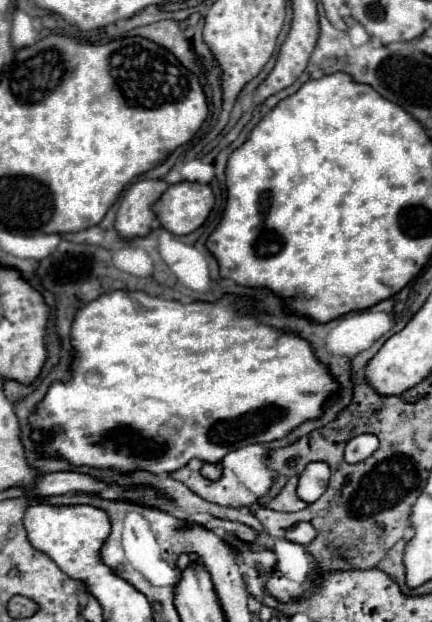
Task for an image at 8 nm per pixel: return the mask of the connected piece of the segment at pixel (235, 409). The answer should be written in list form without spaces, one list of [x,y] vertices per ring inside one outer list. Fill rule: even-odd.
[[[113,291],[105,293],[91,303],[83,305],[75,317],[71,327],[71,345],[75,349],[75,357],[71,363],[71,379],[61,383],[55,381],[45,397],[37,403],[35,413],[29,415],[29,427],[31,427],[31,441],[35,443],[37,453],[43,457],[55,457],[65,459],[69,465],[75,467],[93,467],[93,469],[113,469],[117,473],[135,473],[135,471],[149,471],[153,475],[161,473],[173,473],[181,467],[185,467],[191,459],[201,459],[205,463],[217,463],[221,461],[229,451],[251,445],[251,443],[267,443],[273,439],[285,437],[293,427],[301,425],[307,419],[315,419],[323,413],[325,399],[339,389],[337,381],[331,377],[329,369],[315,359],[315,353],[311,345],[297,337],[287,335],[275,327],[263,325],[257,317],[239,317],[235,309],[235,297],[225,295],[217,303],[181,303],[175,299],[161,299],[147,295],[143,291]],[[171,417],[179,417],[183,421],[183,427],[177,433],[163,433],[161,427]]]

